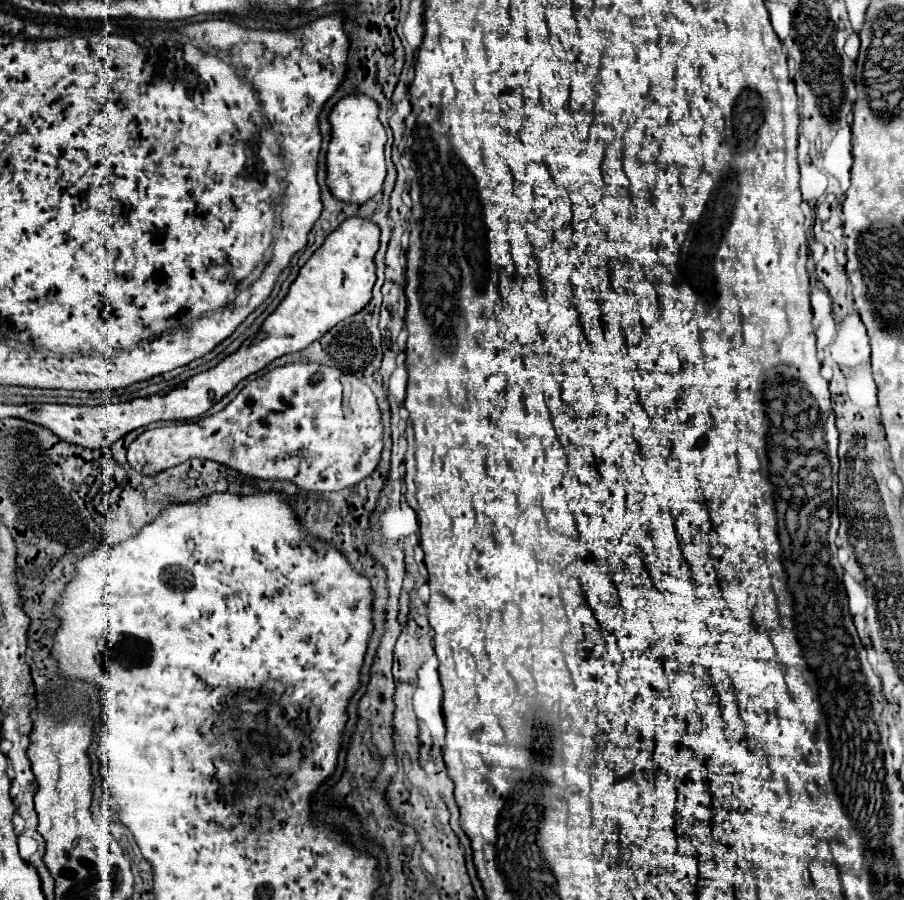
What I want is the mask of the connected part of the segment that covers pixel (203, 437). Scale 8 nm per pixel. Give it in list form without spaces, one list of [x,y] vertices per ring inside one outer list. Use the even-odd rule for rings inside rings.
[[[288,363],[250,381],[220,413],[204,417],[196,423],[180,423],[144,431],[130,443],[128,463],[142,475],[154,475],[158,471],[198,457],[222,463],[254,479],[292,481],[298,489],[326,493],[352,487],[368,477],[380,461],[380,451],[380,411],[376,397],[368,385],[364,385],[350,373],[342,373],[340,369],[332,369],[326,365]]]

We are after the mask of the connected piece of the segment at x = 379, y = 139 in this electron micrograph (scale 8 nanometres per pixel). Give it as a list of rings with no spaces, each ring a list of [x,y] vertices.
[[[354,93],[340,99],[328,115],[332,139],[326,155],[326,185],[338,201],[362,205],[382,191],[382,183],[386,177],[386,131],[378,119],[378,113],[380,107],[372,97],[364,93]]]

